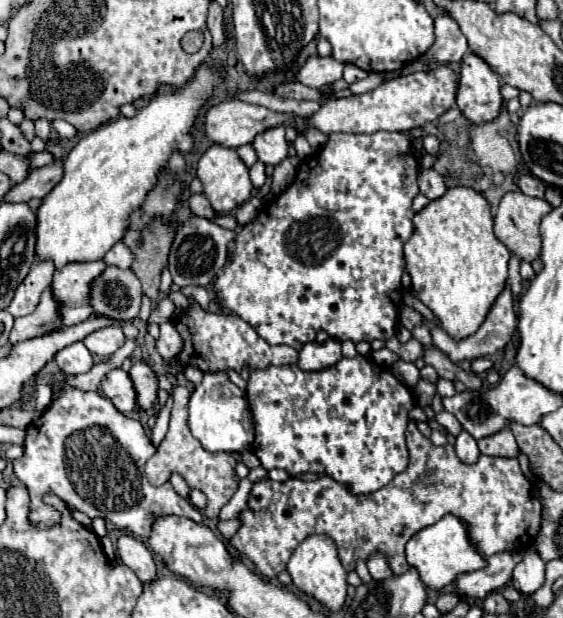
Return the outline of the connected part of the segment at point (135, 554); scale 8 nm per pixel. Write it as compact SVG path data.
M123 534L117 540L117 552L121 562L127 564L139 576L139 580L143 580L143 584L149 584L151 580L155 580L155 562L143 542L135 540L129 534Z

